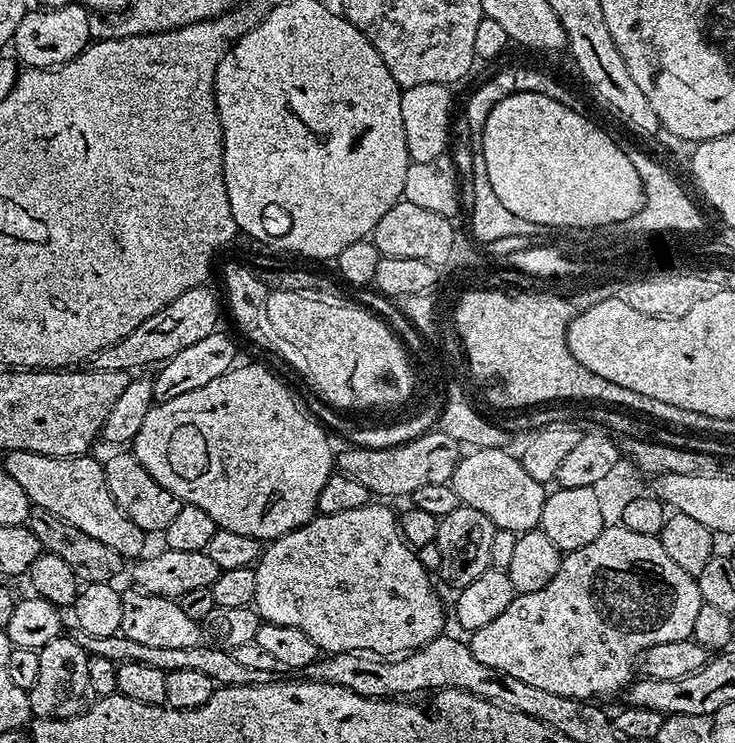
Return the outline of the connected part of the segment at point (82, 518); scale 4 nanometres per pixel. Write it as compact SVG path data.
M14 450L4 452L2 458L2 471L10 474L10 478L14 478L14 482L18 482L22 490L26 490L29 501L35 507L50 510L50 514L58 514L62 522L78 526L78 530L90 534L90 538L98 538L98 542L110 546L110 550L120 556L136 558L145 551L145 532L134 526L134 522L130 522L126 514L122 514L118 502L114 502L110 494L110 486L106 484L104 465L99 459L96 461L92 454L69 458Z

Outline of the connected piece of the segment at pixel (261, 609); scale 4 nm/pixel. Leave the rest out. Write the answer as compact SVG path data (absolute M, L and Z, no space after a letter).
M370 502L358 510L344 510L342 514L330 514L329 516L317 514L307 524L271 541L261 551L260 558L254 565L256 577L254 578L252 604L261 621L274 626L292 626L297 630L302 630L312 639L314 646L318 646L321 653L324 654L333 652L367 652L373 656L399 658L407 653L418 651L422 646L426 646L426 642L441 636L445 631L444 604L440 601L440 596L436 593L436 588L432 585L432 580L428 577L428 572L424 569L423 562L416 557L419 556L417 549L404 541L397 513L395 511L392 513L384 504L387 503Z

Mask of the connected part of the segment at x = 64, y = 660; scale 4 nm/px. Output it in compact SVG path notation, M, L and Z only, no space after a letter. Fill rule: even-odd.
M61 634L54 642L46 642L37 652L38 678L27 691L30 710L38 720L69 720L87 712L94 703L90 686L88 652L72 640L71 635Z

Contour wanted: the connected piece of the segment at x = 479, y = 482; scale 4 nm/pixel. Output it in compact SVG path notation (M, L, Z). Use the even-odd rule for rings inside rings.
M478 448L469 451L461 455L450 483L463 507L486 514L486 518L490 518L496 528L517 534L531 532L542 518L546 488L545 485L534 482L530 474L526 474L523 459L519 455L511 456L510 453L511 451L503 448Z

